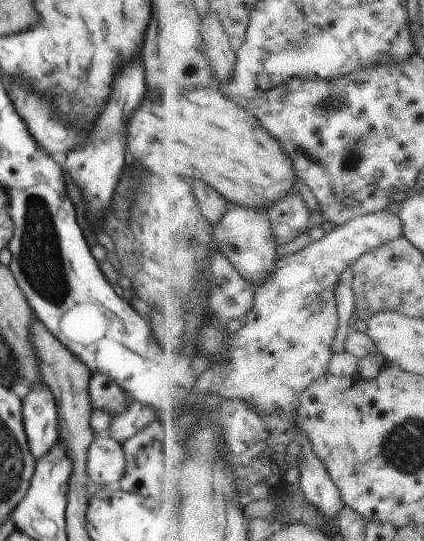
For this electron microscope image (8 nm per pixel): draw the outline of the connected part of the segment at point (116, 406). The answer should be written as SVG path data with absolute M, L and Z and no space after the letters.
M100 372L92 374L88 394L90 394L93 411L104 411L111 419L123 413L127 408L124 390L118 388L118 384L106 380L106 376L102 376Z

